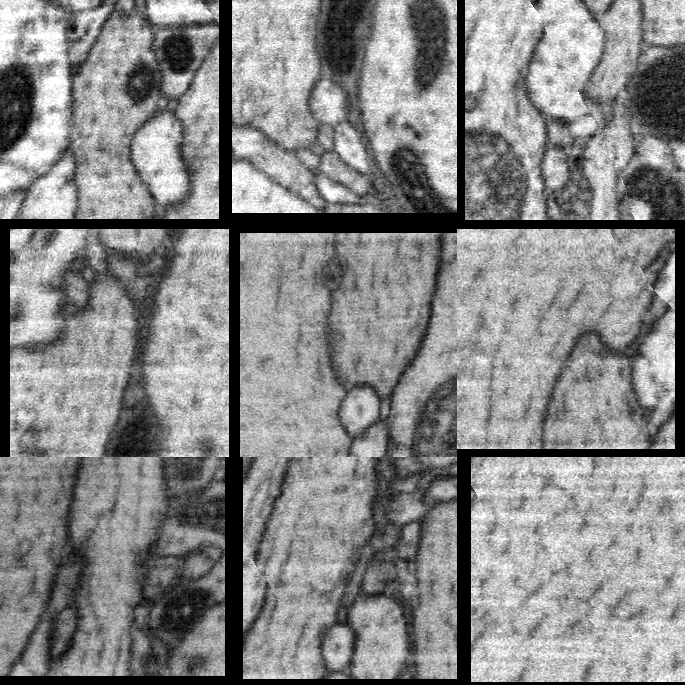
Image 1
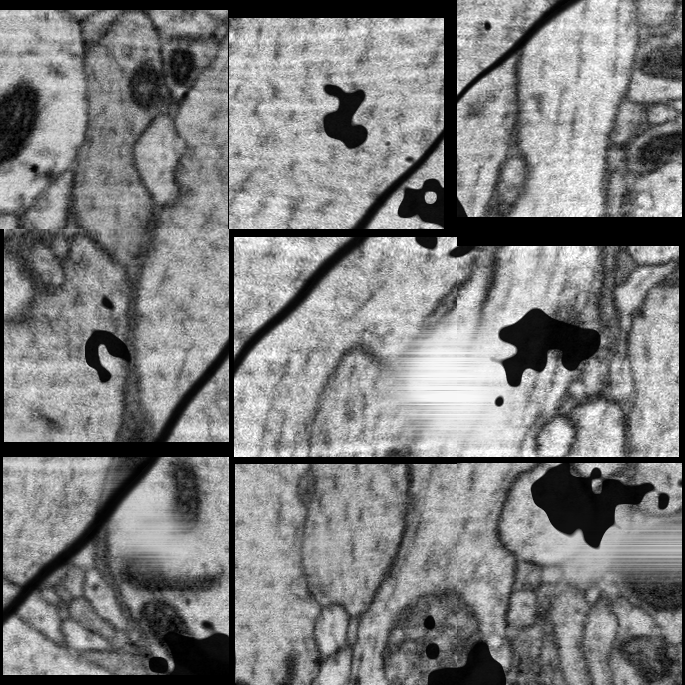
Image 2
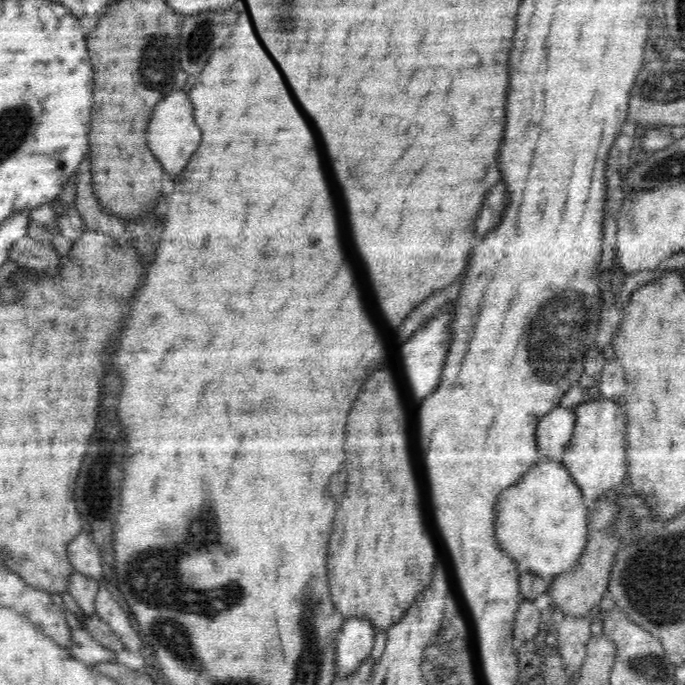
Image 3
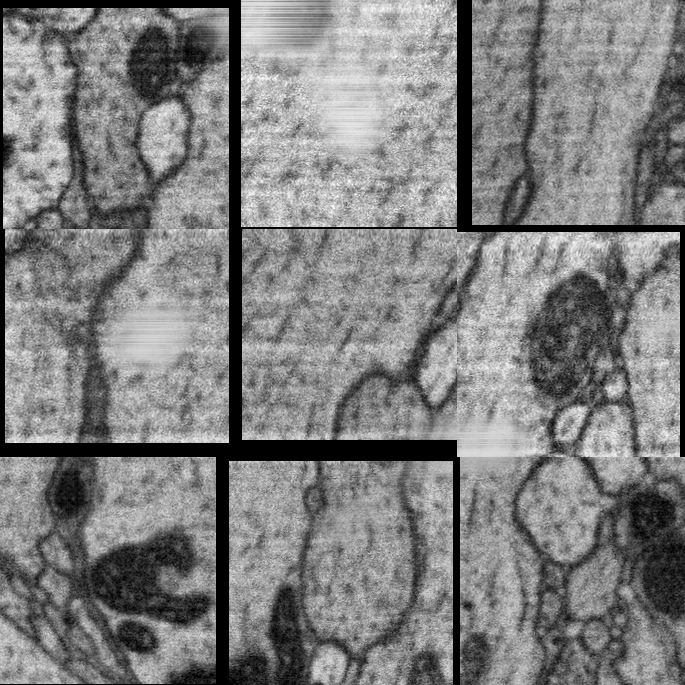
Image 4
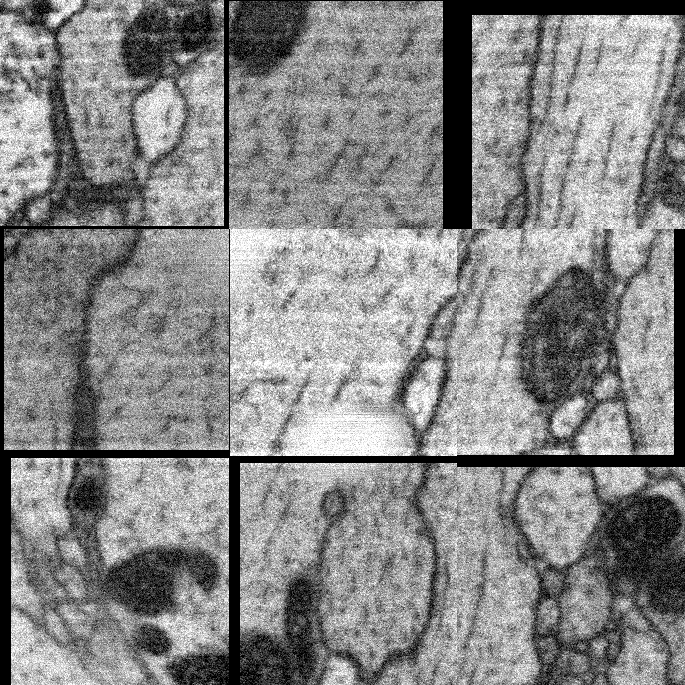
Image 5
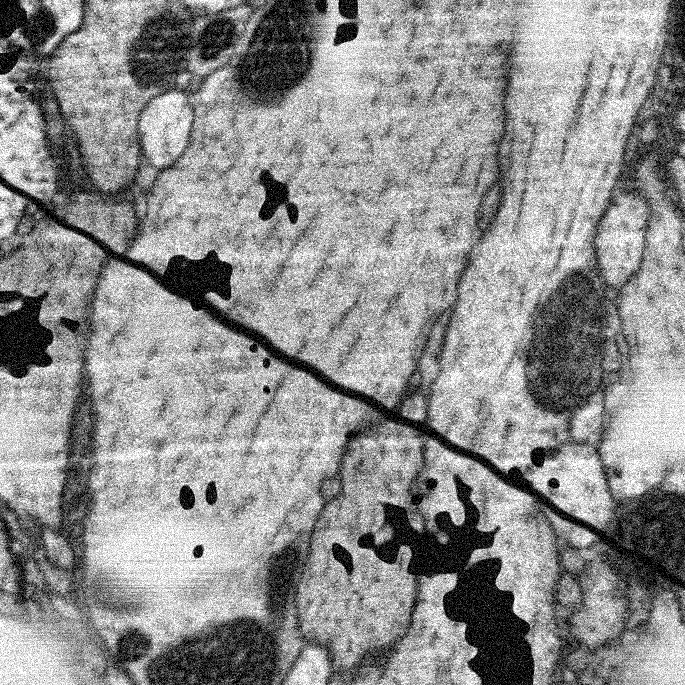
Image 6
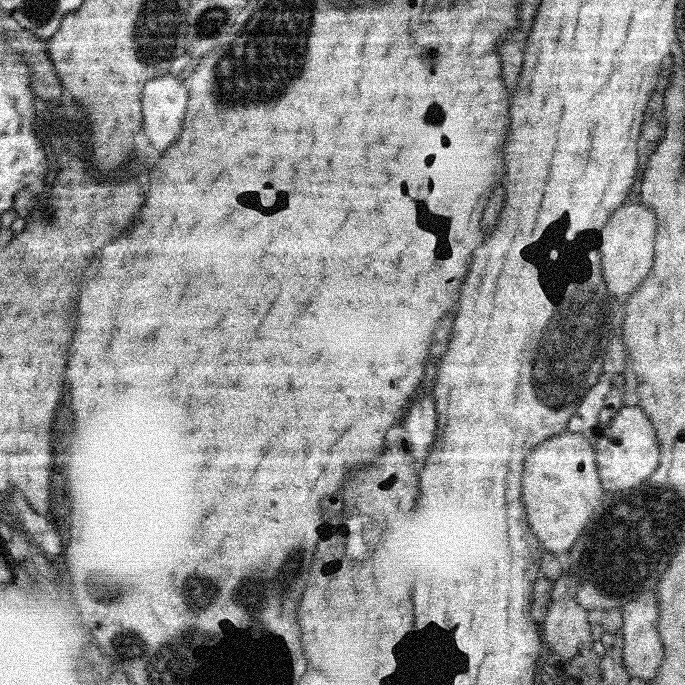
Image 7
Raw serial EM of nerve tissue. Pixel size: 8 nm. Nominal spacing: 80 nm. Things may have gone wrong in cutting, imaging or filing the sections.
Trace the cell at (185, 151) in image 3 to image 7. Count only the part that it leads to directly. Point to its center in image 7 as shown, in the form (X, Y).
(165, 101)

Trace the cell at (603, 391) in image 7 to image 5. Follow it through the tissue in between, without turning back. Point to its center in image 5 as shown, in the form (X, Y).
(568, 418)

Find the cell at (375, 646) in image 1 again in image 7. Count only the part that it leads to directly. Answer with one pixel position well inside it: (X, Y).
(629, 452)

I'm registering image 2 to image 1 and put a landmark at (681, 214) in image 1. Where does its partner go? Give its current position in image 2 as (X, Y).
(667, 681)

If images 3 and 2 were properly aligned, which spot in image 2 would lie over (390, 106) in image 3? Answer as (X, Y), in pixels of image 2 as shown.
(395, 123)

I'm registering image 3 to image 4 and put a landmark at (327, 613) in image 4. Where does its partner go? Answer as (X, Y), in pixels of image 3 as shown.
(350, 602)

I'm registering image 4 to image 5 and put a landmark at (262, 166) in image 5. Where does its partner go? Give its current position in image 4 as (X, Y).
(289, 163)

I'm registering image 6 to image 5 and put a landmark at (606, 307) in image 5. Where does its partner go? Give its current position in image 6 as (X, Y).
(609, 305)

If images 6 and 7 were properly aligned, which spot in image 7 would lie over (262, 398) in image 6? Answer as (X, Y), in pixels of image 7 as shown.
(248, 413)

